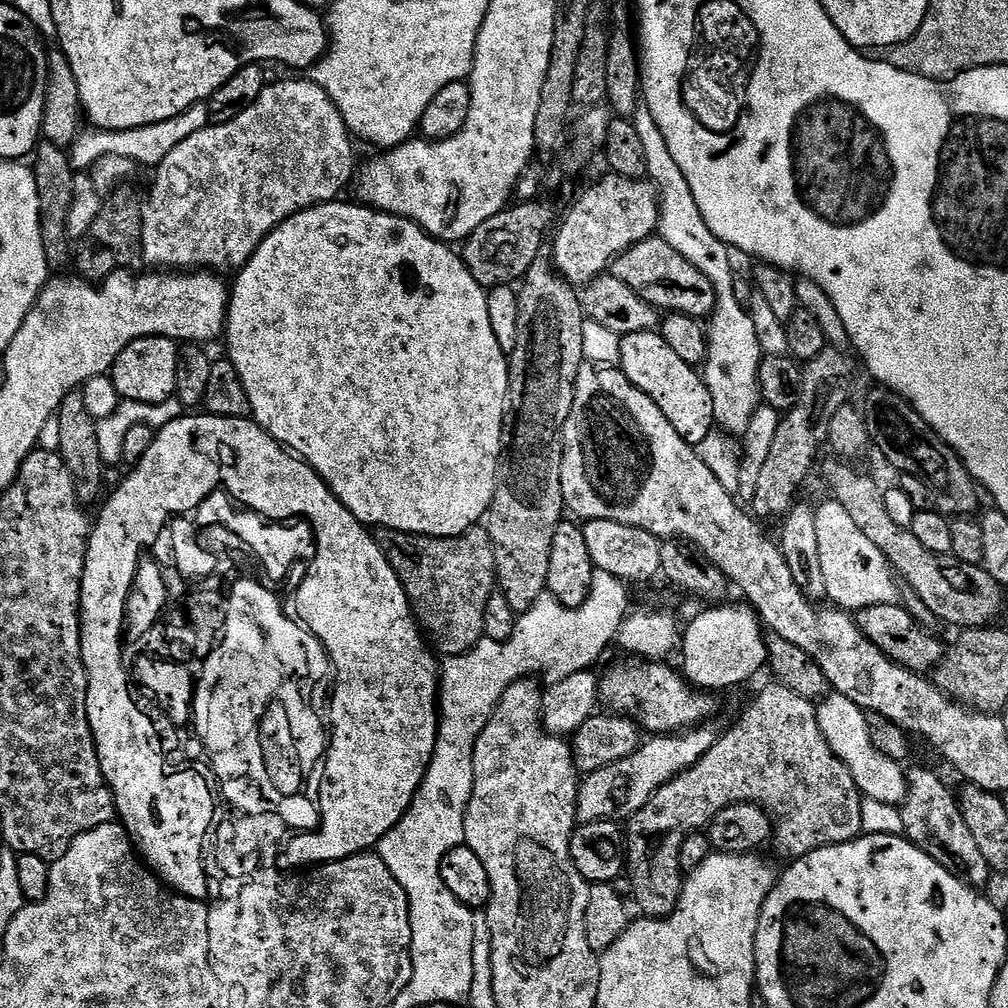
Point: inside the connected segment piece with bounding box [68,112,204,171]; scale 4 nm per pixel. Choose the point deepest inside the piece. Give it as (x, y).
(147, 146)

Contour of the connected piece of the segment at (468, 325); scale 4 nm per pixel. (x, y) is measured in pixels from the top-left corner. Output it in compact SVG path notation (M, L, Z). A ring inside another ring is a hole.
M359 202L338 203L316 204L313 208L296 212L290 218L286 218L264 237L264 241L254 250L243 268L235 273L236 281L230 284L230 295L227 297L227 315L222 333L222 341L224 340L225 346L228 347L226 358L234 366L234 370L242 382L242 390L246 390L251 419L256 421L257 426L263 432L269 432L283 448L287 448L305 464L309 464L322 477L324 485L340 499L342 506L346 506L346 510L350 510L350 514L354 514L354 518L361 524L371 526L373 529L389 528L395 532L407 532L409 536L460 536L466 530L477 527L487 517L496 485L498 461L502 456L500 435L504 432L504 399L507 398L508 392L510 396L510 360L490 326L488 292L471 277L461 257L456 252L452 253L448 249L451 247L447 243L435 240L412 220L408 220L404 216L391 216L389 212L378 212L375 208Z

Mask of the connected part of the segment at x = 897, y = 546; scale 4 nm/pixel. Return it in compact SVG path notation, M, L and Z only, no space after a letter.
M831 458L821 466L820 472L824 475L824 484L828 492L833 496L835 507L846 510L854 526L882 550L882 554L892 565L893 573L930 610L936 615L937 621L945 620L953 624L956 630L970 628L986 628L997 623L1000 611L1004 608L1005 589L983 566L978 564L963 564L952 555L932 553L922 546L912 533L911 528L898 526L886 514L884 505L884 493L881 485L876 485L868 476L852 469L851 463L840 458Z

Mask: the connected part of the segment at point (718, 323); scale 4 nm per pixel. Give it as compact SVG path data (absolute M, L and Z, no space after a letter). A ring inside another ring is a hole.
M638 110L630 119L638 130L639 141L642 142L647 179L658 193L658 235L661 240L674 246L674 250L678 250L678 254L682 254L686 262L698 266L698 270L710 280L713 290L716 291L716 307L706 324L708 356L702 365L702 375L714 402L715 423L729 436L743 437L744 431L750 426L754 410L762 404L758 382L762 353L754 322L748 316L742 300L740 304L736 297L736 288L732 285L732 264L728 261L730 249L706 226L698 204L694 202L694 194L690 194L690 186L678 170L678 164L674 162L674 158L670 158L666 140L662 138L662 132L658 130L652 115L647 110Z

